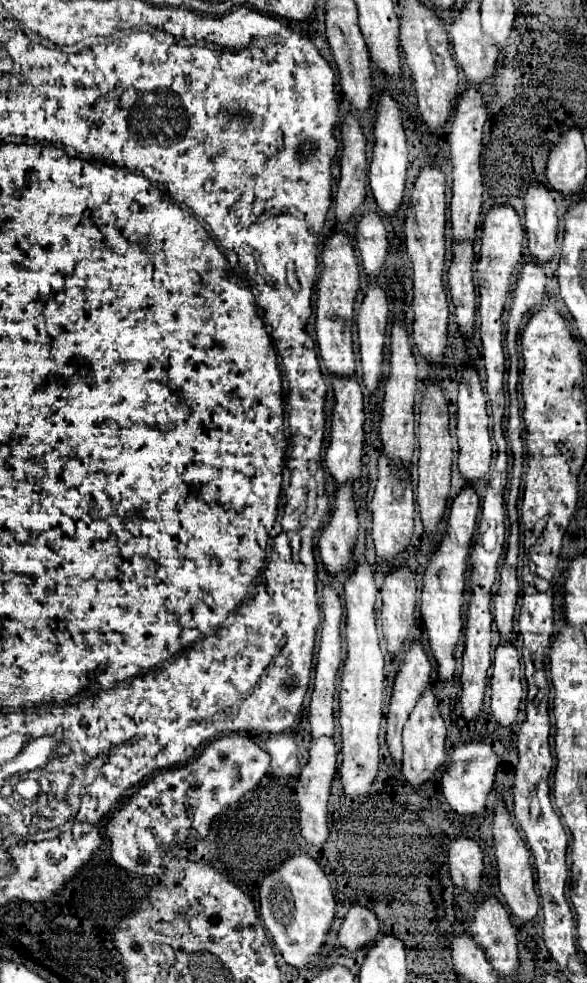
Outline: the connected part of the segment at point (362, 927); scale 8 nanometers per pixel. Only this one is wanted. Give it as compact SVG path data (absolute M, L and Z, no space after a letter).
M352 906L342 922L338 940L346 950L358 952L374 944L374 940L378 940L378 934L380 926L374 912L364 906Z

